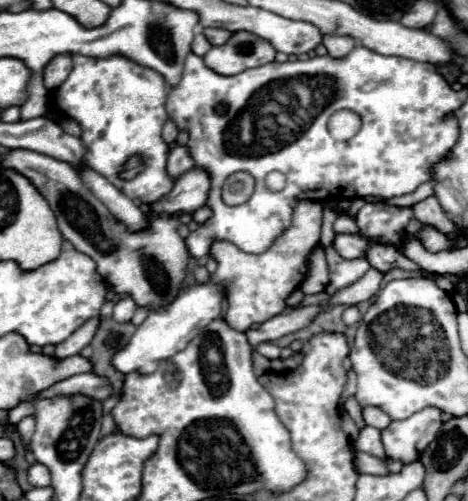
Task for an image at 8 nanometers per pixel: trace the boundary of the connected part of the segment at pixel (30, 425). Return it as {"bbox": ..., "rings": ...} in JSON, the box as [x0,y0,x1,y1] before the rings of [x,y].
{"bbox":[16,417,34,443],"rings":[[[24,417],[18,425],[16,425],[20,437],[24,443],[30,443],[30,437],[32,437],[32,431],[34,431],[34,417]]]}

